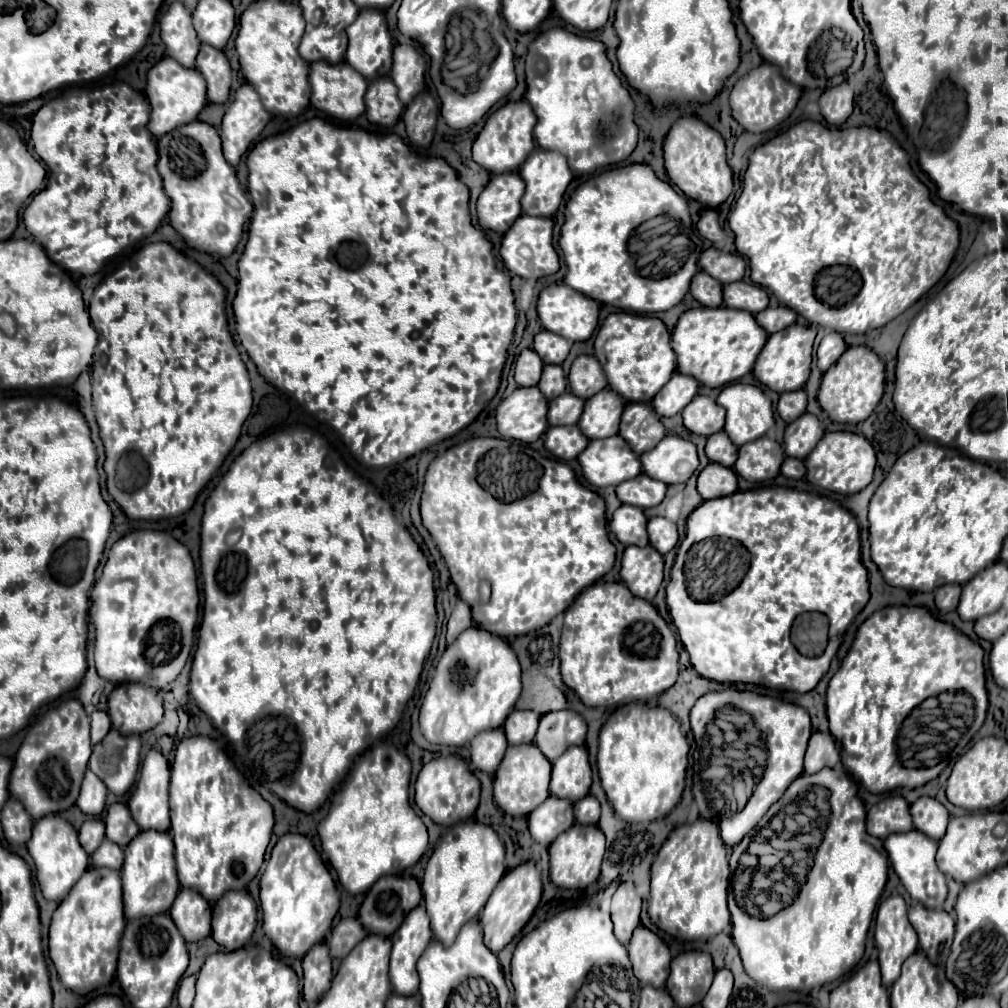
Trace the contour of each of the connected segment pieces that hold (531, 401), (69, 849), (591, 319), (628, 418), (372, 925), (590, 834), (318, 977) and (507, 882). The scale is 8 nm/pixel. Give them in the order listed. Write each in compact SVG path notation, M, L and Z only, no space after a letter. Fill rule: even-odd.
M537 386L517 388L497 406L497 430L503 438L531 444L549 428L547 408L549 402Z
M49 816L49 818L41 818L41 822L35 822L33 838L27 842L27 848L31 858L35 860L37 880L47 900L61 902L65 894L69 894L77 878L81 878L81 874L89 868L89 854L81 850L81 844L77 842L77 832L61 816Z
M559 284L559 286L547 286L537 302L537 312L543 330L549 330L553 334L559 334L571 342L585 342L591 338L593 330L599 322L599 304L591 298L585 298L583 294L577 294L573 288Z
M627 404L621 418L619 436L631 446L631 450L641 456L653 450L665 436L665 428L651 408L651 404Z
M385 876L373 890L367 892L361 910L359 910L359 920L365 926L369 934L379 934L379 936L391 936L403 922L403 918L419 906L423 894L421 894L421 884L411 878L411 876Z
M573 826L549 846L551 854L551 882L567 890L585 890L599 878L601 860L605 854L605 836L597 826Z
M325 942L313 946L313 950L309 950L309 954L303 958L303 972L303 998L309 1004L317 1002L325 990L329 990L333 976L333 964Z
M525 862L525 864L509 870L509 874L505 874L505 878L501 878L501 882L497 884L497 890L493 890L489 902L485 904L485 910L481 914L485 944L489 946L489 950L493 954L501 952L515 938L515 934L521 932L521 928L529 922L531 914L535 912L539 900L541 900L541 872L537 870L537 866L533 862Z

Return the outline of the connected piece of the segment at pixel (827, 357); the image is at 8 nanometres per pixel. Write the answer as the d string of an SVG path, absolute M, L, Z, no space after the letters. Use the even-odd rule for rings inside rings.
M833 332L827 334L821 340L819 348L817 348L817 366L819 366L819 370L827 372L839 360L839 356L845 350L847 350L847 344L845 344L845 340L843 340L841 334L833 334Z

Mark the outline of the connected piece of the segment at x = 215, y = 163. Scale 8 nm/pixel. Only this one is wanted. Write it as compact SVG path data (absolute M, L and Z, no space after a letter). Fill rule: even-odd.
M189 122L157 140L159 164L165 194L171 198L169 222L187 246L229 256L243 236L243 226L251 216L251 202L245 196L235 168L223 156L219 132L205 122Z

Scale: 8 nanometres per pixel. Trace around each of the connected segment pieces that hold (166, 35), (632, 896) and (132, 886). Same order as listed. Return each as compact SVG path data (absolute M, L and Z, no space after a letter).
M173 2L163 14L159 26L167 56L177 60L185 68L195 68L195 56L199 52L201 42L193 30L191 12L181 2Z
M623 882L611 902L611 920L617 940L627 946L633 930L641 924L641 898L631 882Z
M157 830L139 832L137 838L125 848L125 864L121 868L121 880L123 880L125 916L129 920L165 914L179 892L171 834Z

